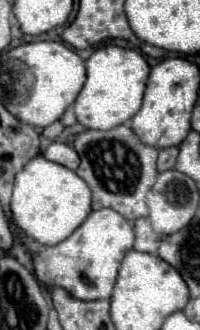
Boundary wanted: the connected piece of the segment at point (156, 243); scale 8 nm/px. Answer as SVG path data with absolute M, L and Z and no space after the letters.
M136 219L134 233L136 233L136 243L134 243L136 251L144 251L144 253L156 253L158 251L162 237L152 229L148 219Z

